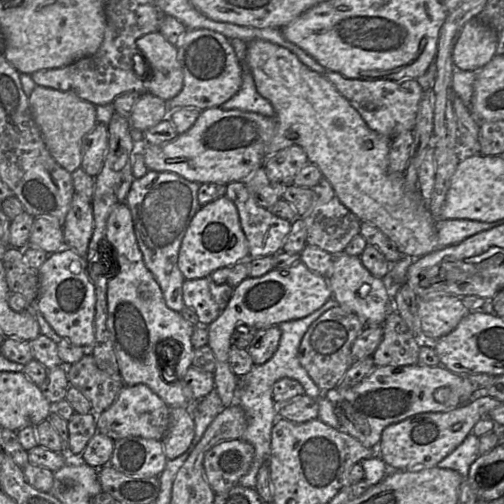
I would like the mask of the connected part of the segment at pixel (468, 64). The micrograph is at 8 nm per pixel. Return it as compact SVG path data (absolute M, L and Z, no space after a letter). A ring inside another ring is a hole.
M478 19L466 22L453 48L452 62L465 71L478 72L496 54L499 33Z

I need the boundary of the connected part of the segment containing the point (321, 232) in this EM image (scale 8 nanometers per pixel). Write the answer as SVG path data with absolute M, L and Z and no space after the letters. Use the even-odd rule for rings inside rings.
M323 177L312 190L315 192L316 200L312 208L301 216L307 229L306 243L336 256L344 252L354 236L360 234L361 222L354 213L341 203L326 178Z

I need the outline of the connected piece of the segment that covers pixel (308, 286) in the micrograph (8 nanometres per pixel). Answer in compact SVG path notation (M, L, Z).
M301 261L287 268L273 269L260 277L248 277L234 287L224 311L207 326L208 345L216 359L214 388L224 408L231 406L236 400L238 385L238 377L232 372L229 364L229 350L234 331L239 326L259 330L304 318L321 308L330 298L332 292L327 278L309 270Z

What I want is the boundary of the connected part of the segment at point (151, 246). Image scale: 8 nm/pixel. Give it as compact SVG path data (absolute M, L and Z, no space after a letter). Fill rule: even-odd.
M149 170L143 177L133 180L125 201L145 265L159 284L166 305L176 312L185 307L182 290L185 277L178 268L178 253L189 224L201 207L199 187L200 184L176 173Z

